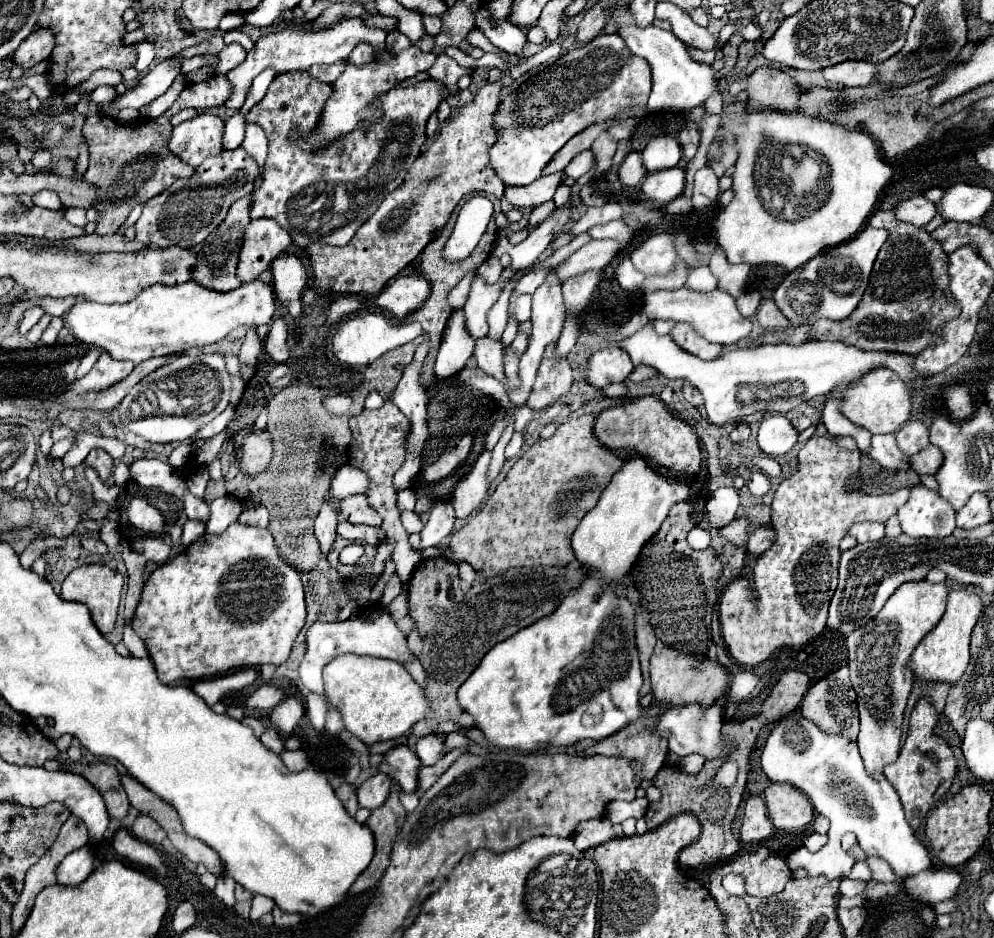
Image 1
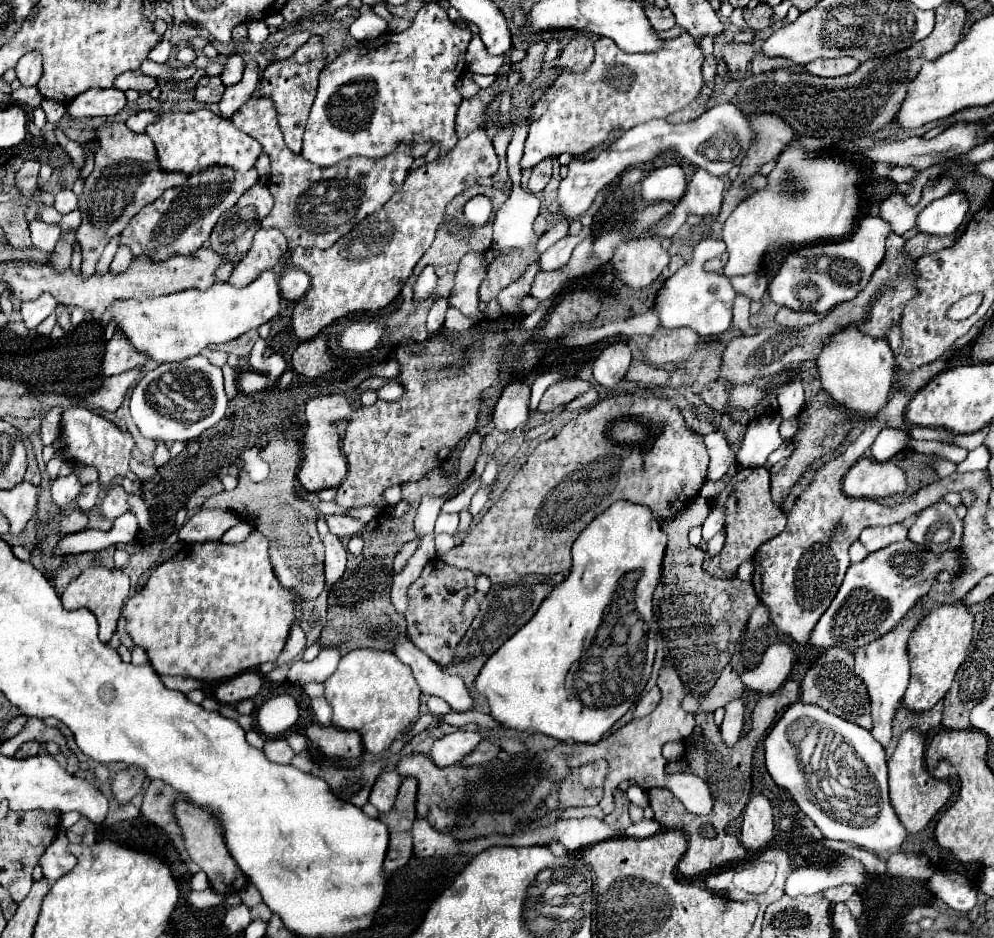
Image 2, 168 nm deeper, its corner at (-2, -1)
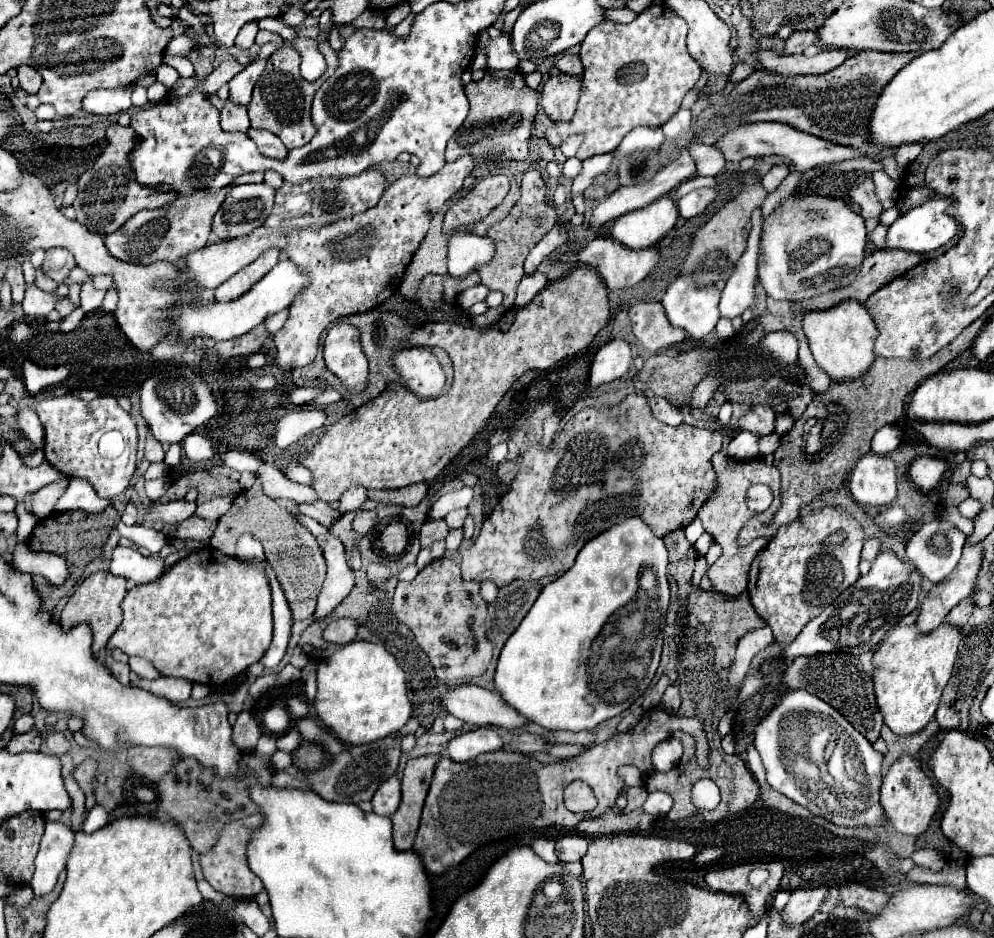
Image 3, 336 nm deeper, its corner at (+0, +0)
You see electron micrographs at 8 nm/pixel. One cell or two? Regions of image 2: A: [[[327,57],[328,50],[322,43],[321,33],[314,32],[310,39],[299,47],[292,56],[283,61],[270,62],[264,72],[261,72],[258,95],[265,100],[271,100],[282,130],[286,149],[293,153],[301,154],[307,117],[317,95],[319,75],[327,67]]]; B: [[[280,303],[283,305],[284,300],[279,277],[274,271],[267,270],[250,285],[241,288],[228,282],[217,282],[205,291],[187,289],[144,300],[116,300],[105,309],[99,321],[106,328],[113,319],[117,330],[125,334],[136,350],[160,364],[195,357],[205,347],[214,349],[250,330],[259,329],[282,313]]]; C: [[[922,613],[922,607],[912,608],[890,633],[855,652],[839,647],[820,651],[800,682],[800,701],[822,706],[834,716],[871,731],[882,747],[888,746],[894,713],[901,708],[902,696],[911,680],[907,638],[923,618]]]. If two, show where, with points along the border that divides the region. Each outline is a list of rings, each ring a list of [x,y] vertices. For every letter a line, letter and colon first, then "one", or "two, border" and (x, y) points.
A: one
B: one
C: two, border (854, 652), (854, 670), (864, 683), (870, 699), (871, 730)

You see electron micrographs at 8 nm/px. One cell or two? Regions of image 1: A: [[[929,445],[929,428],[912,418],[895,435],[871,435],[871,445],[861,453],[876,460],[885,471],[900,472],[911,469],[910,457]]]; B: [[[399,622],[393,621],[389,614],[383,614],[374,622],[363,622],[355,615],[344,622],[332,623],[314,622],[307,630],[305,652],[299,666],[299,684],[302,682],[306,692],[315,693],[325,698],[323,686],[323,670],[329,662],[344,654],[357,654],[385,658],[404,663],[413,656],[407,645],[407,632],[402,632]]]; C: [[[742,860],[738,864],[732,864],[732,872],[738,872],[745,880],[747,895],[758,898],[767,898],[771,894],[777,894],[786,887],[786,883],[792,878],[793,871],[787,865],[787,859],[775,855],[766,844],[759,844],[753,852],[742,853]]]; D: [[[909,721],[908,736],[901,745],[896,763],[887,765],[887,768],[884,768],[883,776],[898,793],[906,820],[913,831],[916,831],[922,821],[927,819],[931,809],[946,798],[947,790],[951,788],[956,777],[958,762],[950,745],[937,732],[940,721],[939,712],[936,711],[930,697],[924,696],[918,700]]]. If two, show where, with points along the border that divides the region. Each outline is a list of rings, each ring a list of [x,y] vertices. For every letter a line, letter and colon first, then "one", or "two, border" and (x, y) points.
A: two, border (895, 435), (897, 445), (909, 457)
B: one
C: one
D: one

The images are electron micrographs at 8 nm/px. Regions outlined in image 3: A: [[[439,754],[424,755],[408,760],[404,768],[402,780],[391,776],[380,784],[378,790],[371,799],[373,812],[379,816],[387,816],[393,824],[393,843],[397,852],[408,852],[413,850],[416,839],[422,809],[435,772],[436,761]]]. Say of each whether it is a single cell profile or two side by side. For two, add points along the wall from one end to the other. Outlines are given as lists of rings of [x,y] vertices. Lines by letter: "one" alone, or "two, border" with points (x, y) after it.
A: two, border (401, 780), (400, 800), (397, 808), (389, 817)

